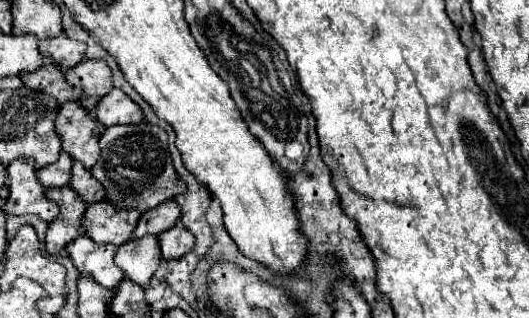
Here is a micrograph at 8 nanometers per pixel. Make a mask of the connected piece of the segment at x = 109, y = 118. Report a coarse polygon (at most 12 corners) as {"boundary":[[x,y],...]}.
{"boundary":[[114,88],[98,102],[96,118],[108,128],[138,124],[144,114]]}

